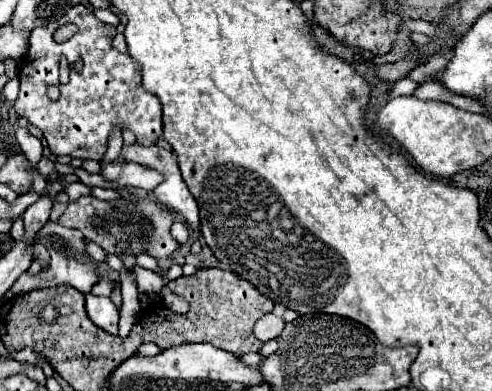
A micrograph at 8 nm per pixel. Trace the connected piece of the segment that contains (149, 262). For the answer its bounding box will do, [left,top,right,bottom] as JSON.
[136,252,160,273]

